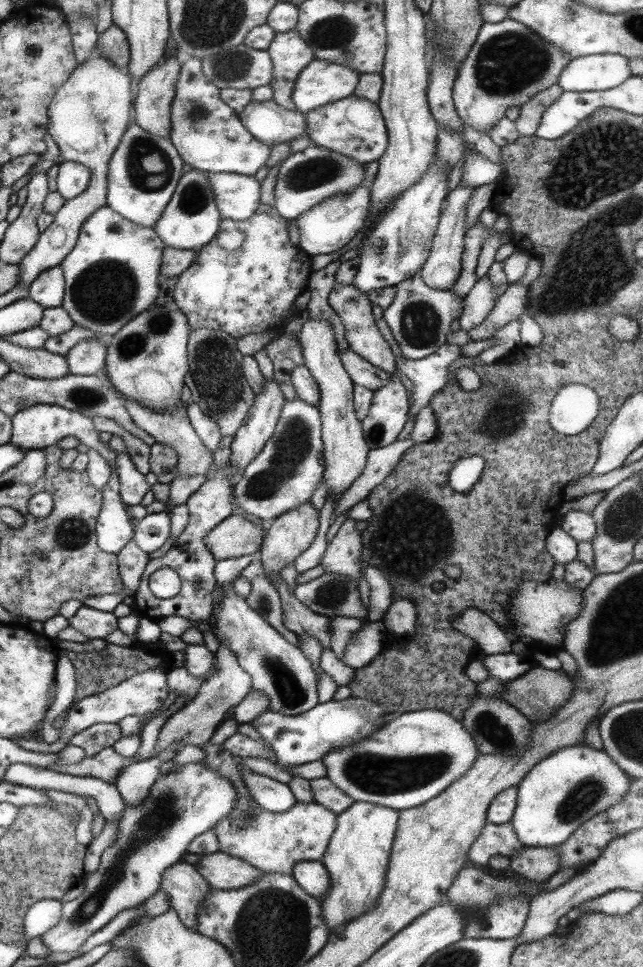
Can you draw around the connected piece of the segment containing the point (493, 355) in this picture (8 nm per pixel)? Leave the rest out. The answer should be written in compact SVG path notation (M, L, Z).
M514 320L497 329L495 335L487 340L490 347L478 352L476 358L483 364L492 364L496 359L501 359L521 346L519 338L519 320Z

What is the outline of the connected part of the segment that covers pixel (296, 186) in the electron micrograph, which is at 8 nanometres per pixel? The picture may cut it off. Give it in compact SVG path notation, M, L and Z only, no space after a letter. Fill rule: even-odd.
M309 144L308 147L295 152L278 166L274 186L274 208L287 221L295 220L307 209L323 202L334 194L347 194L352 188L366 182L364 165L347 158L338 152L329 151L323 147Z

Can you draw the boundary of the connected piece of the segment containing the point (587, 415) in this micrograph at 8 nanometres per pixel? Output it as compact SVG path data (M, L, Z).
M569 383L557 391L551 402L548 421L551 428L563 436L583 432L599 411L599 398L588 386Z

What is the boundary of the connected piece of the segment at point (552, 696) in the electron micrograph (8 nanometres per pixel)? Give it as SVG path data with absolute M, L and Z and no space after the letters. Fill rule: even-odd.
M533 666L516 679L504 683L504 689L499 698L534 723L547 720L550 714L562 707L571 696L572 688L572 678L568 677L563 670L547 670Z

